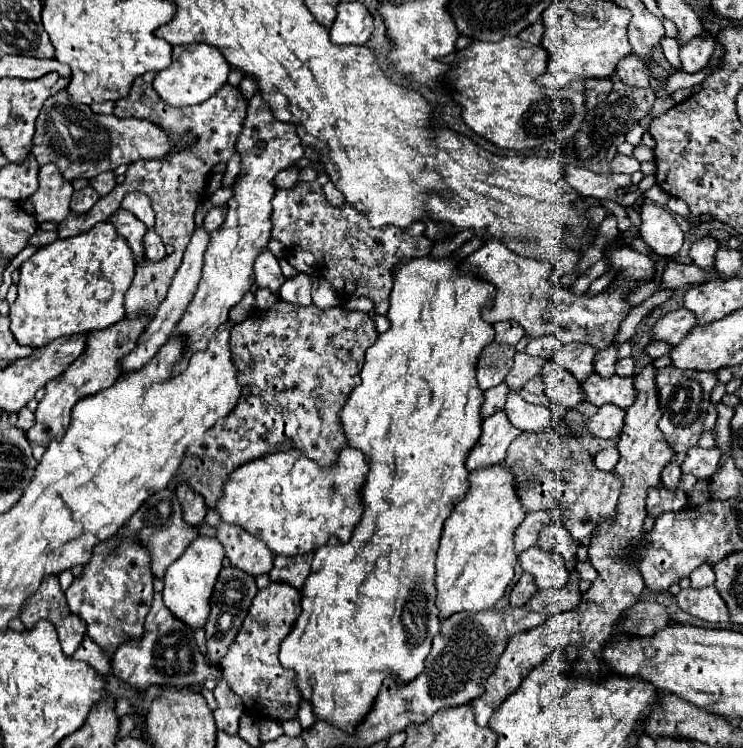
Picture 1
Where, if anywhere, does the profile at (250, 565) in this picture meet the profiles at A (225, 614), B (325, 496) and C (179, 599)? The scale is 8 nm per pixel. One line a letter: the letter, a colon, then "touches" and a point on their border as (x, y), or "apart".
A: touches (243, 571)
B: touches (250, 534)
C: touches (221, 545)

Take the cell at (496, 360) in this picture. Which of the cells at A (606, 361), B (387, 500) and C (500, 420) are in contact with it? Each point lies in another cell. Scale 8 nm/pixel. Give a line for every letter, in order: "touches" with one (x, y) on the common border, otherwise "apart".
A: apart
B: touches (476, 366)
C: apart

